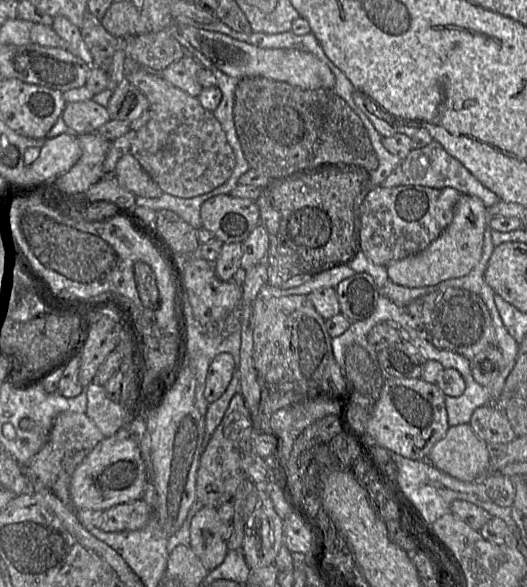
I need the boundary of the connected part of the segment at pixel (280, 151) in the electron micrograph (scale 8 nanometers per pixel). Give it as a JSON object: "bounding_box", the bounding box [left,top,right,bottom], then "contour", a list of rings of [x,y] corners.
{"bounding_box":[233,77,378,180],"contour":[[[265,77],[242,78],[234,91],[233,121],[250,169],[263,173],[270,180],[341,162],[353,164],[368,172],[378,166],[376,152],[363,122],[333,89],[302,89]]]}

